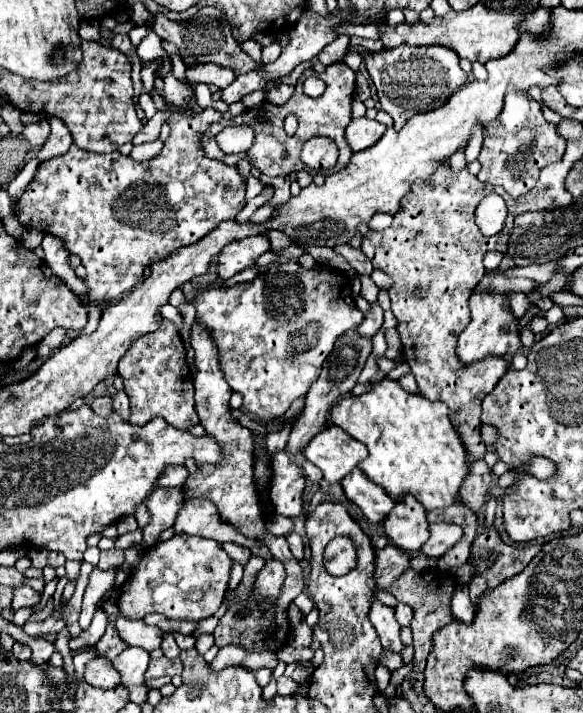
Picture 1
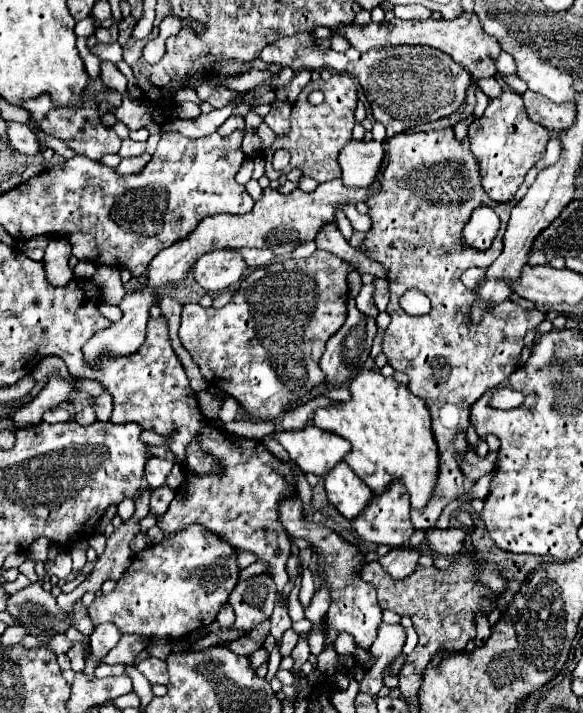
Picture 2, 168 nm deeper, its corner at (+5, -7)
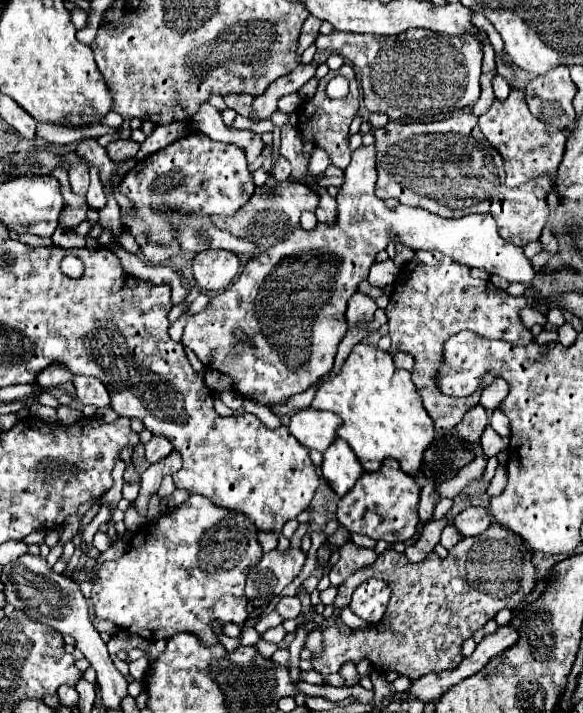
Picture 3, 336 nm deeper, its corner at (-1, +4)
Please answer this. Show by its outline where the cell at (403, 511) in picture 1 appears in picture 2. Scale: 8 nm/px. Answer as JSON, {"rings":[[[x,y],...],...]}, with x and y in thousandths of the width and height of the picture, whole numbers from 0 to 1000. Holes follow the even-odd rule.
{"rings":[[[669,679],[655,696],[642,696],[638,707],[624,712],[624,721],[617,721],[611,729],[604,729],[604,741],[628,757],[642,763],[662,763],[672,769],[693,769],[703,763],[703,755],[710,749],[710,738],[703,732],[703,704],[700,690],[690,679]]]}

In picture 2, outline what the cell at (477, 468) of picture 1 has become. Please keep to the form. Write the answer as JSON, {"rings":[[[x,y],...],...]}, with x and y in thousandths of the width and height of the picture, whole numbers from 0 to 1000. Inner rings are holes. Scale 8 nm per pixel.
{"rings":[[[806,631],[806,637],[792,645],[792,662],[806,676],[816,676],[820,670],[827,670],[830,665],[837,665],[847,656],[851,648],[851,637],[837,637],[834,642],[820,642],[813,631]]]}

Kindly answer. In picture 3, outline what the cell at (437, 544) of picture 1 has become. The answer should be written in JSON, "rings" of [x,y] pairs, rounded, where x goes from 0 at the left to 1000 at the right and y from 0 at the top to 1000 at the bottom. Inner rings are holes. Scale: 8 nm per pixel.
{"rings":[[[799,711],[782,728],[779,736],[792,753],[813,753],[830,748],[844,734],[844,722],[834,711]]]}

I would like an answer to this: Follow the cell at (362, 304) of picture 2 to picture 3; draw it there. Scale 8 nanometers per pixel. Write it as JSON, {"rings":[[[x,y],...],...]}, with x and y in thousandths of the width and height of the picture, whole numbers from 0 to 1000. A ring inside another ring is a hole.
{"rings":[[[655,366],[655,369],[642,369],[635,374],[635,386],[631,386],[631,394],[645,403],[662,403],[666,397],[676,397],[679,394],[679,386],[683,386],[683,374],[676,372],[676,366]]]}

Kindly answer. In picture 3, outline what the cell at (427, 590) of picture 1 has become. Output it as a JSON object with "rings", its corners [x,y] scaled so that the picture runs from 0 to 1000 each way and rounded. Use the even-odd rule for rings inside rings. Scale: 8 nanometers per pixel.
{"rings":[[[851,731],[827,750],[796,753],[768,773],[765,784],[755,784],[741,773],[727,787],[707,790],[693,776],[666,770],[635,795],[611,801],[580,823],[573,863],[549,877],[556,910],[545,921],[535,921],[535,938],[549,947],[566,947],[580,944],[597,927],[614,933],[628,924],[645,941],[679,941],[703,955],[717,955],[734,944],[779,938],[792,927],[789,907],[796,896],[847,868],[858,854],[871,851],[885,857],[916,829],[919,815],[923,806],[909,770],[892,750]],[[638,809],[662,815],[672,826],[672,840],[655,865],[659,882],[652,885],[648,877],[635,877],[631,882],[604,882],[600,891],[590,891],[576,877],[576,865],[597,851],[611,820]]]}

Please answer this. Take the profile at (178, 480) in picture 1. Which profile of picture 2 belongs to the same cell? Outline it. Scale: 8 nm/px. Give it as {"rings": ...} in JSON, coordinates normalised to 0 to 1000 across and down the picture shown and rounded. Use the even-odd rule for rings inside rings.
{"rings":[[[261,640],[261,642],[254,645],[250,673],[254,673],[254,679],[257,679],[261,687],[264,687],[264,684],[274,684],[274,682],[285,679],[285,668],[292,665],[295,654],[298,654],[298,648],[292,648],[292,645],[278,645],[278,642],[268,642],[268,640]]]}

